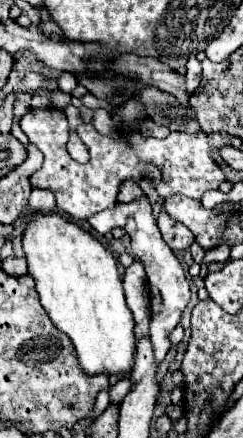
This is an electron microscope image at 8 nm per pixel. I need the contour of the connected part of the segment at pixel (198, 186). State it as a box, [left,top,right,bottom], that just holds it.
[20,110,226,220]

